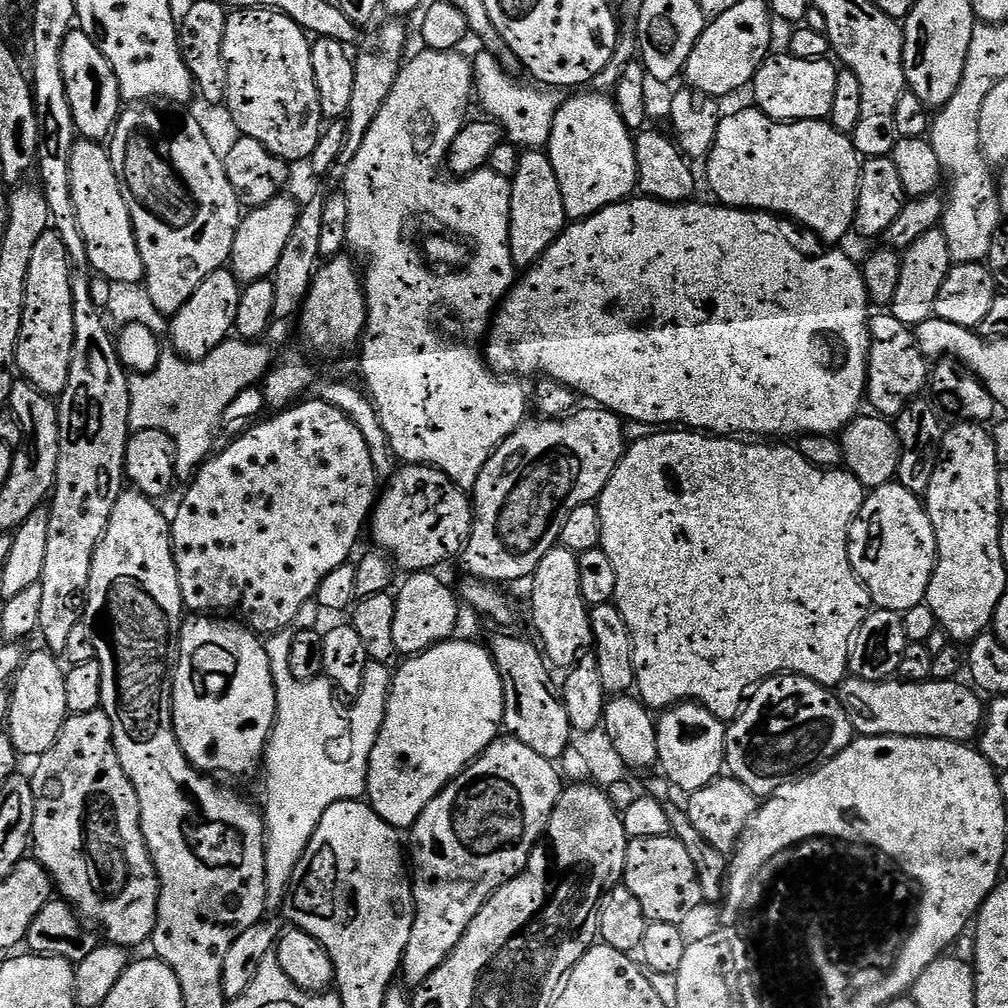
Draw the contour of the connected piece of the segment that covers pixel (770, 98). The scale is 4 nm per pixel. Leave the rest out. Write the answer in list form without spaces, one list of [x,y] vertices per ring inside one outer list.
[[[791,54],[769,55],[752,79],[750,92],[756,95],[755,107],[771,120],[824,120],[831,117],[837,65],[831,59],[803,60]]]

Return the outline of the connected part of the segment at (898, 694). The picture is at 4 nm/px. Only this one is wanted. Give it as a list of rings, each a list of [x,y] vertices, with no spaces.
[[[848,678],[839,685],[838,695],[840,704],[846,710],[852,723],[853,733],[860,736],[926,736],[930,740],[953,740],[959,744],[968,744],[979,737],[986,723],[986,704],[985,701],[979,700],[981,697],[967,683],[965,683],[966,685],[960,683],[959,679],[930,679],[919,684],[893,678],[875,684]]]

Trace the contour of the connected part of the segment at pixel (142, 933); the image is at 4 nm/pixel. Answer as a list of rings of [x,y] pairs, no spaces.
[[[97,710],[90,714],[78,714],[77,716],[69,715],[68,721],[62,726],[62,730],[54,742],[54,746],[45,756],[39,757],[37,764],[40,765],[37,766],[36,773],[31,773],[30,776],[32,781],[32,793],[36,799],[31,842],[35,859],[39,860],[40,865],[51,874],[55,891],[59,893],[63,899],[67,900],[85,921],[91,922],[91,920],[93,920],[94,923],[101,924],[101,926],[104,927],[104,932],[108,935],[105,936],[107,943],[117,944],[119,948],[129,950],[135,950],[139,944],[147,945],[152,939],[154,926],[156,925],[160,883],[158,882],[158,874],[156,873],[156,867],[152,861],[152,855],[148,853],[148,847],[146,846],[144,835],[142,834],[138,794],[122,770],[122,762],[118,762],[118,754],[116,753],[116,747],[112,741],[112,723],[110,722],[110,718],[103,710]]]

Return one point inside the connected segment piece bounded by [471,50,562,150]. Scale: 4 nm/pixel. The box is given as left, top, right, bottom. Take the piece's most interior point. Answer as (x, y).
(526, 113)

